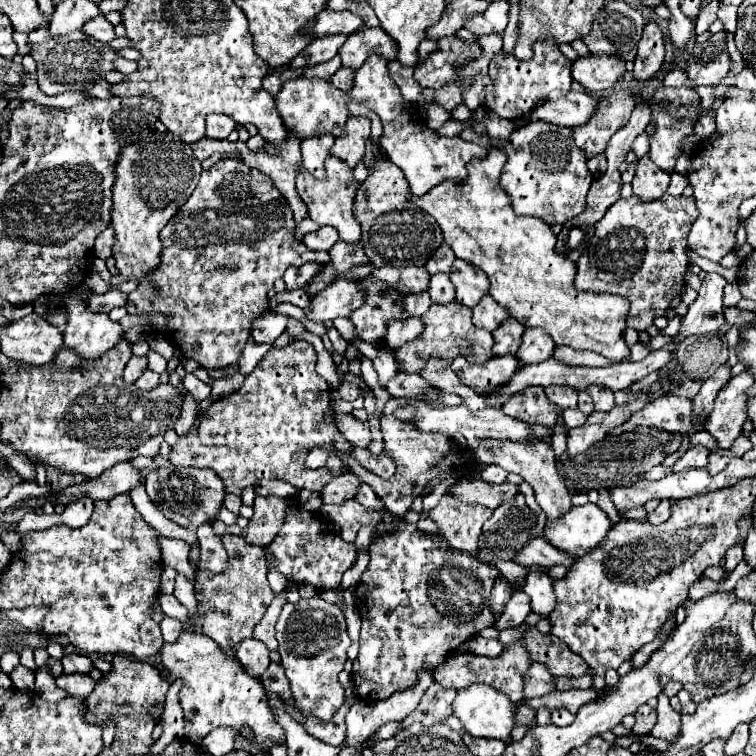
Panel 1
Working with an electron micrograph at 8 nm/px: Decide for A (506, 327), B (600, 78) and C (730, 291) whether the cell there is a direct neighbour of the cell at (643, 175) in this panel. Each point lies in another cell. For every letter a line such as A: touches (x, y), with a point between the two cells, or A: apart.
A: apart
B: apart
C: apart

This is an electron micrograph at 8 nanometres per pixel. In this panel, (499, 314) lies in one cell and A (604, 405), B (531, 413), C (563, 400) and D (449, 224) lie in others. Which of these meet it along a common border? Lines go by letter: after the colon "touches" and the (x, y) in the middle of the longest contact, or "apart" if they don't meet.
A: apart
B: apart
C: apart
D: touches (499, 303)

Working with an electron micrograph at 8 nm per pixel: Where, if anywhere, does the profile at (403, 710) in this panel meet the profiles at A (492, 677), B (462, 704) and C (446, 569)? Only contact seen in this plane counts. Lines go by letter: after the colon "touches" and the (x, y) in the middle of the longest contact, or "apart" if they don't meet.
A: touches (433, 674)
B: apart
C: touches (396, 691)

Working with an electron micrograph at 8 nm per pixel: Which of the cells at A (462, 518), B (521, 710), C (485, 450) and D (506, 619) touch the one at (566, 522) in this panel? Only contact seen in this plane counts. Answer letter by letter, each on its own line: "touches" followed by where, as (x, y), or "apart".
A: apart
B: apart
C: touches (560, 515)
D: apart

